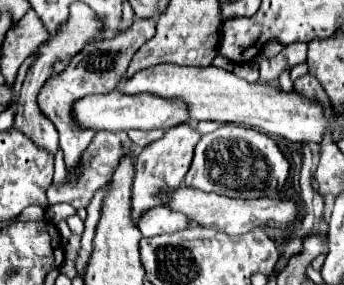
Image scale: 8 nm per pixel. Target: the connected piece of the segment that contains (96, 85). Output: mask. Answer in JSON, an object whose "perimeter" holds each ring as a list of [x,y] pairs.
{"perimeter":[[[143,19],[143,21],[135,21],[127,31],[119,33],[113,39],[101,39],[93,43],[93,55],[85,57],[79,65],[67,65],[61,73],[49,77],[45,81],[45,85],[41,87],[39,95],[37,95],[37,103],[39,109],[43,111],[43,115],[57,127],[59,131],[59,145],[65,157],[65,165],[69,173],[75,173],[75,169],[79,169],[79,157],[83,155],[83,151],[87,149],[87,145],[93,139],[93,131],[83,131],[73,119],[71,119],[71,103],[75,99],[81,99],[85,95],[91,93],[111,93],[115,89],[115,85],[125,77],[127,65],[131,61],[131,57],[135,55],[135,51],[149,41],[155,35],[155,21],[153,19]]]}

